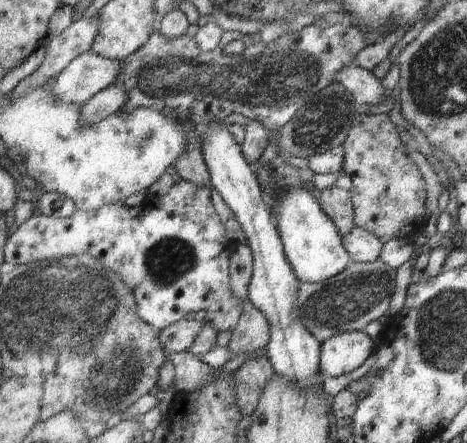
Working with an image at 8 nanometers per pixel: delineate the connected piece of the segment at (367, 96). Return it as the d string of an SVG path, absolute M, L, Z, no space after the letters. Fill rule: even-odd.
M353 64L341 67L333 75L333 82L340 83L349 91L352 91L353 99L356 99L359 104L375 105L387 101L388 98L389 91L383 89L381 83L379 83L379 72L370 72Z

